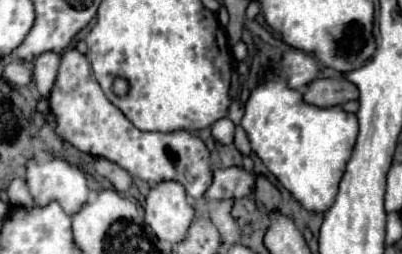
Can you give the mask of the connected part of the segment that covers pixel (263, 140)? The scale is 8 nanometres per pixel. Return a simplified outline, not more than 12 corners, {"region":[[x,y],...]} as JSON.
{"region":[[256,86],[252,150],[312,212],[336,198],[356,116]]}

